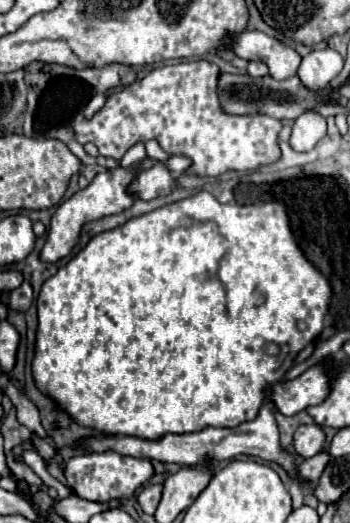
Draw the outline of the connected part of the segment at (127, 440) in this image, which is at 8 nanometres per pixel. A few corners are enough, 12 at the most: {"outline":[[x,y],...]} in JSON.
{"outline":[[275,404],[235,428],[89,438],[95,452],[181,466],[213,464],[237,454],[279,462],[295,478],[295,460],[279,444]]}

